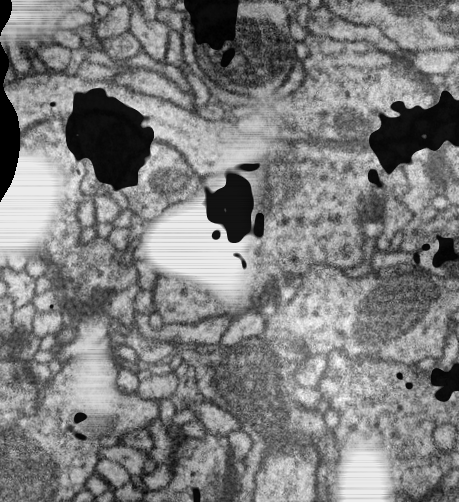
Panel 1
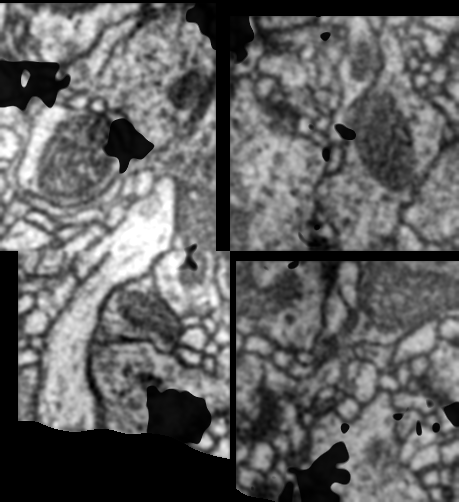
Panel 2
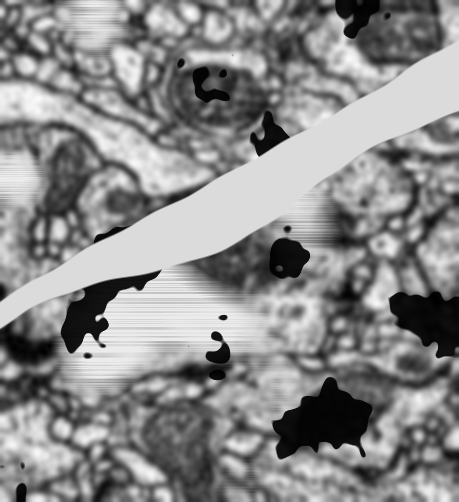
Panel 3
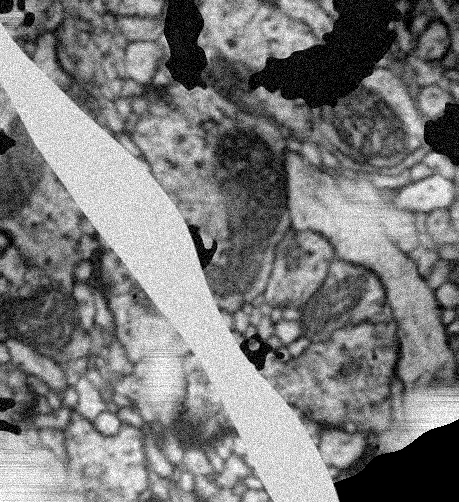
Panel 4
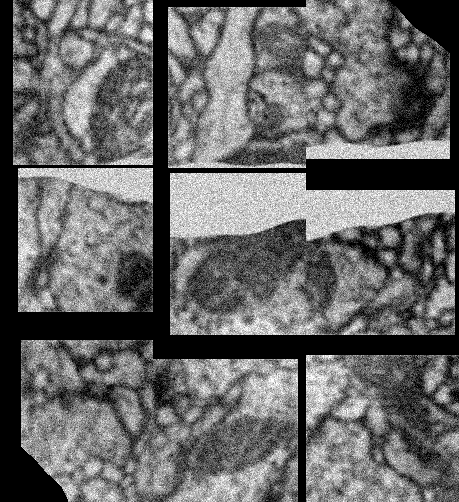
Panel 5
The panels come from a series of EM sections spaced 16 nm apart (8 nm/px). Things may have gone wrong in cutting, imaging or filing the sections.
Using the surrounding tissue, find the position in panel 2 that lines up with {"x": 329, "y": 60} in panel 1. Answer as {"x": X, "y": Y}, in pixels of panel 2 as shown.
{"x": 117, "y": 85}

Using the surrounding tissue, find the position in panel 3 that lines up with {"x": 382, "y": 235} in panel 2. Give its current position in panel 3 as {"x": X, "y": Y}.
{"x": 246, "y": 418}

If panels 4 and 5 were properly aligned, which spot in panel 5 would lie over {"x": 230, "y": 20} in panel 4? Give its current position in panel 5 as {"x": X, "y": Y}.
{"x": 82, "y": 286}

